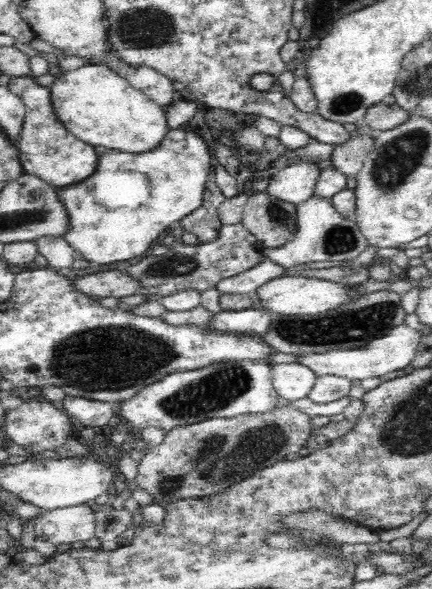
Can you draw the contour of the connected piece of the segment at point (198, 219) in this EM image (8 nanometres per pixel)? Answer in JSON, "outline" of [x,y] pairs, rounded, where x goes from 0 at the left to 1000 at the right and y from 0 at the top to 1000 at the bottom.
{"outline":[[[488,306],[484,319],[475,323],[465,353],[447,360],[442,367],[417,374],[414,384],[424,385],[426,394],[451,397],[461,414],[498,411],[512,401],[512,387],[519,384],[507,370],[507,350],[523,338],[500,306]]]}

